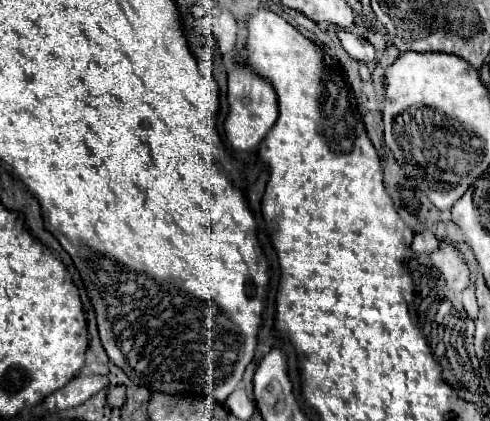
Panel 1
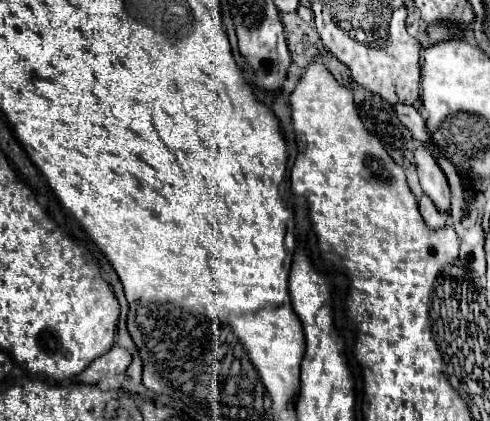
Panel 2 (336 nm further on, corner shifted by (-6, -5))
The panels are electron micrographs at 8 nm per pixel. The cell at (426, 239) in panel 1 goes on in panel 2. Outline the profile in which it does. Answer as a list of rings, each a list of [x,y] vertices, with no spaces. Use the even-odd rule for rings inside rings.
[[[423,195],[423,197],[419,199],[419,211],[421,211],[421,217],[423,217],[423,221],[425,221],[425,225],[427,225],[429,229],[441,229],[441,227],[447,225],[447,215],[439,213],[439,211],[435,209],[433,201],[431,201],[427,195]]]

